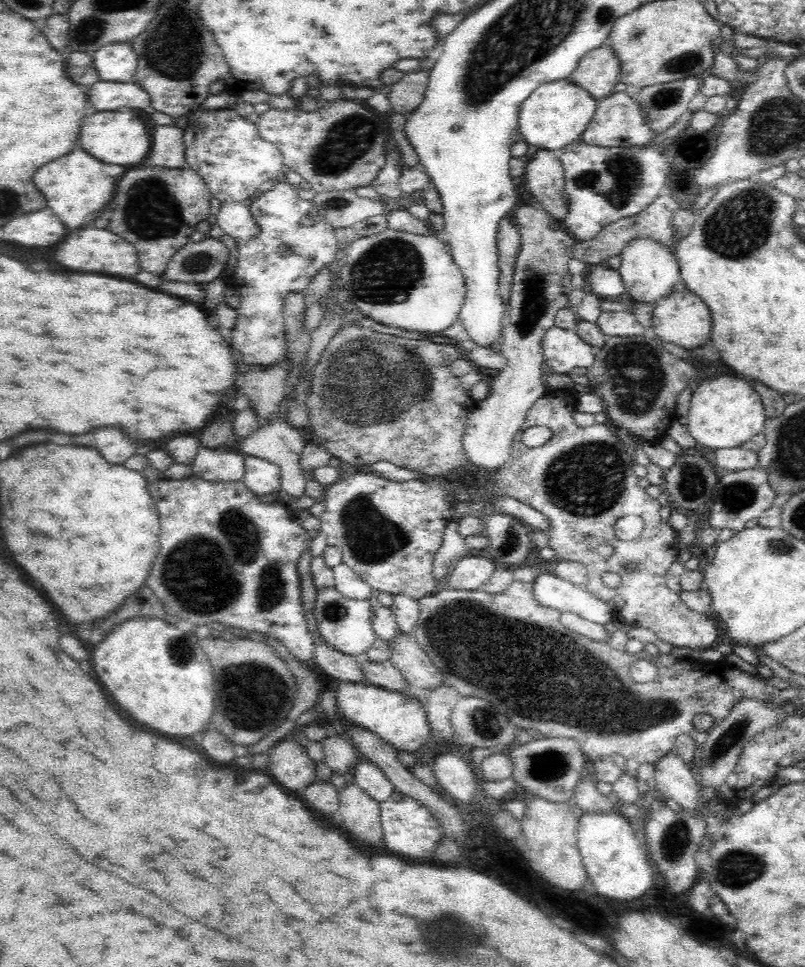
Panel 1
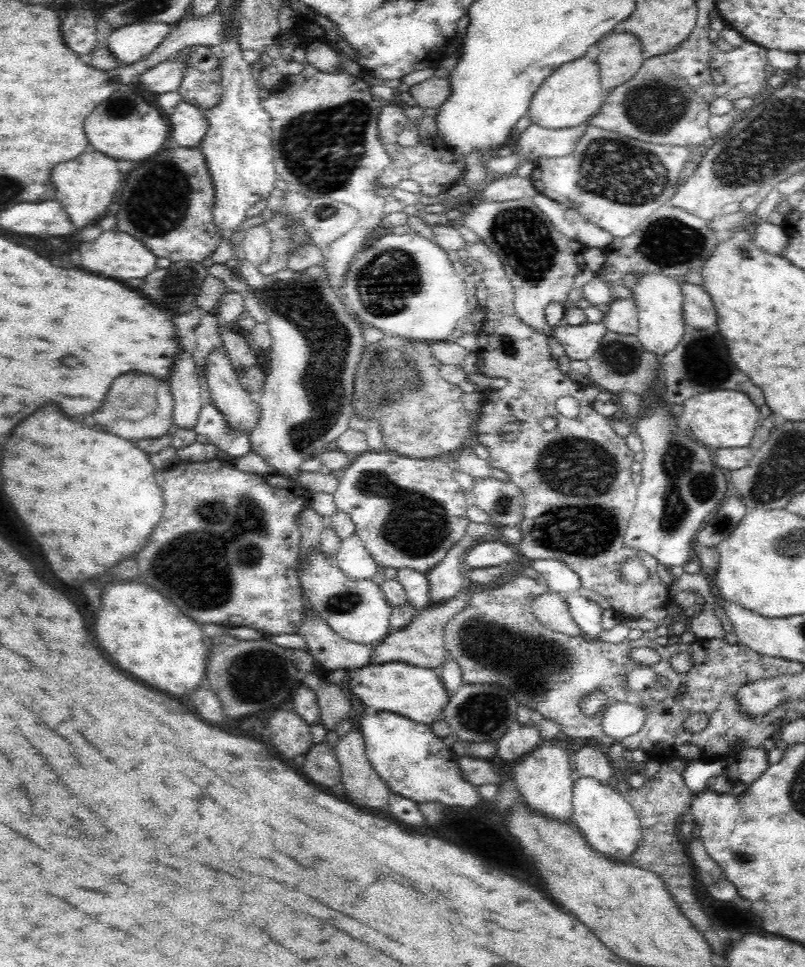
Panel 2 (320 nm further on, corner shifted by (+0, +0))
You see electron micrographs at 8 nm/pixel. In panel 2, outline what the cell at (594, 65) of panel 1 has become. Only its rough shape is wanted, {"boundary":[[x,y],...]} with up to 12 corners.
{"boundary":[[610,31],[596,59],[605,93],[645,61],[634,34]]}

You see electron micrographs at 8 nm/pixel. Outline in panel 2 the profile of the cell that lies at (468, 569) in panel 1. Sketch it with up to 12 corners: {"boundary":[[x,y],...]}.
{"boundary":[[484,541],[464,555],[465,568],[505,566],[515,547]]}

